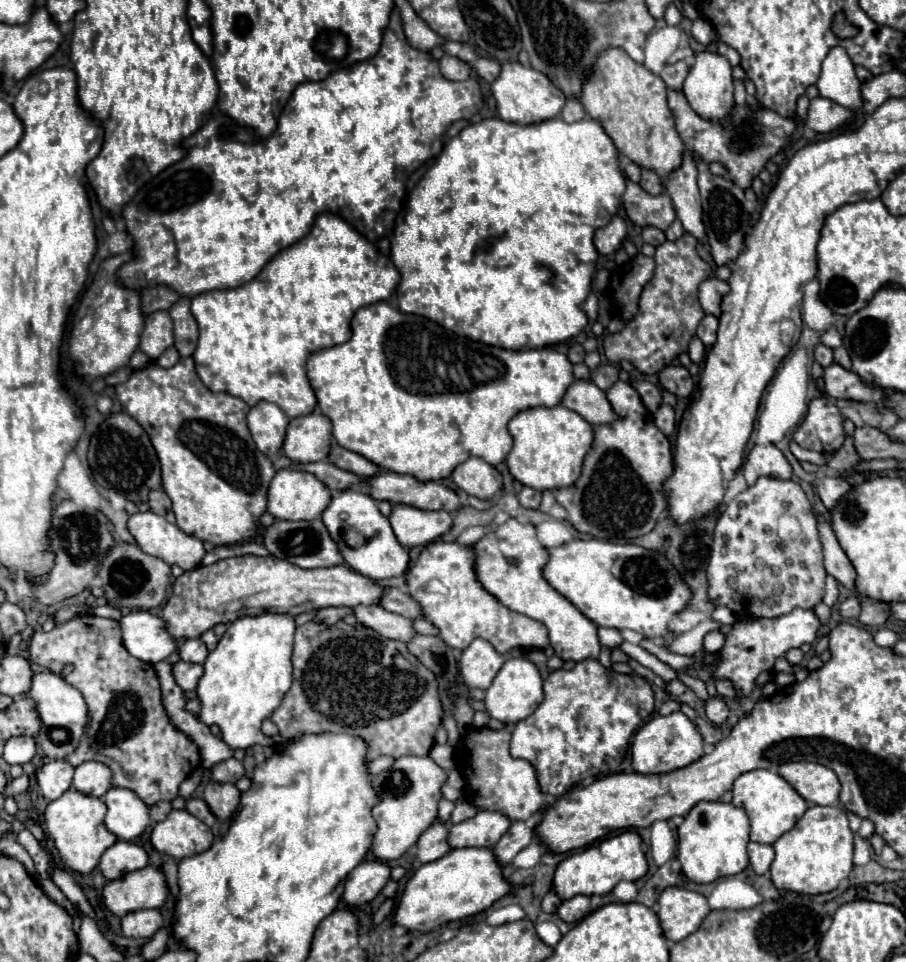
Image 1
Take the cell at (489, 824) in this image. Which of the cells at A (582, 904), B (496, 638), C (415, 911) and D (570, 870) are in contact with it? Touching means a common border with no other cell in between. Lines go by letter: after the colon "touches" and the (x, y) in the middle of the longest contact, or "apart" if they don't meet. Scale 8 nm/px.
A: apart
B: apart
C: touches (473, 846)
D: apart

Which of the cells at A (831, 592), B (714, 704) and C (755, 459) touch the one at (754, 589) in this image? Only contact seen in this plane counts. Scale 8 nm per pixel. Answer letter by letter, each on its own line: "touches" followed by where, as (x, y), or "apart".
A: touches (824, 587)
B: apart
C: touches (771, 477)

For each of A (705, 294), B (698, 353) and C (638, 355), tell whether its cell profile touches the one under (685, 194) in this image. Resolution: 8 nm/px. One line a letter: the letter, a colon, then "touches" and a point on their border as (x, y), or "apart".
A: apart
B: apart
C: touches (694, 236)

